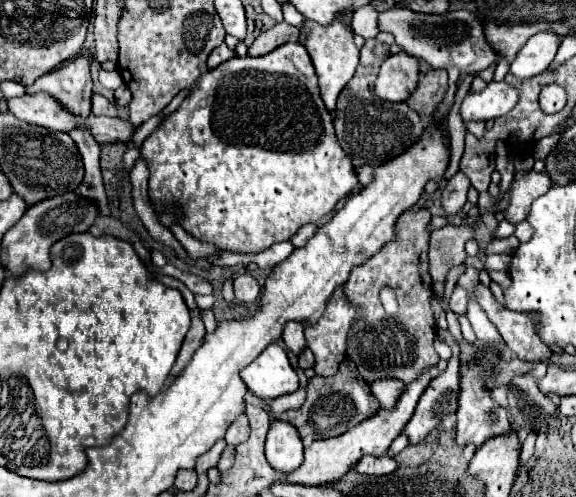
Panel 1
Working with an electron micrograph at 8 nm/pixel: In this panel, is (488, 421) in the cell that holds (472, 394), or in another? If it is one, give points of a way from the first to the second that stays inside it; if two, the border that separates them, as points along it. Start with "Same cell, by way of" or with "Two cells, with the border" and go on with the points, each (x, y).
Same cell, by way of (484, 416)

